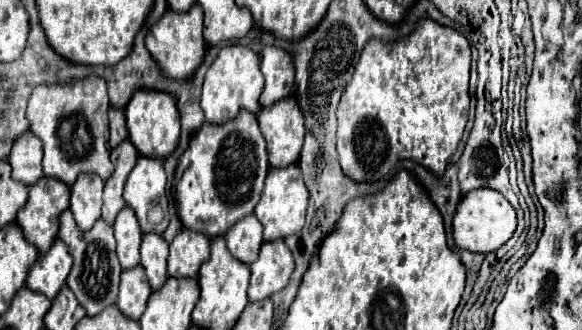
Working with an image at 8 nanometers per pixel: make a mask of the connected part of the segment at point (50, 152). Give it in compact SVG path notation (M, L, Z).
M86 77L70 83L40 85L32 91L26 117L30 131L44 145L44 175L72 185L80 173L96 173L104 181L112 175L108 125L104 109L110 107L106 81L100 77Z

